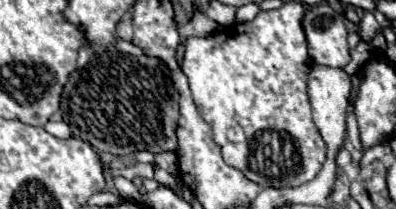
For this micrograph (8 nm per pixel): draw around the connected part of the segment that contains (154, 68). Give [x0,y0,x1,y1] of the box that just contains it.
[61,47,179,157]

